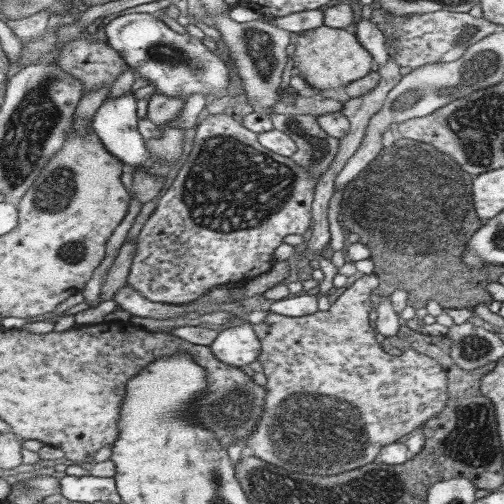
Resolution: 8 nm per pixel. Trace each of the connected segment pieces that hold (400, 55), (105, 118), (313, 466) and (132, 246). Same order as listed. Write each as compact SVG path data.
M379 8L367 10L367 15L374 26L382 31L386 47L388 47L390 54L395 56L397 64L400 67L410 67L413 70L426 64L452 62L460 59L472 44L503 29L500 24L492 23L484 17L476 18L470 13L464 12L432 10L426 14L394 16L383 8Z
M130 90L130 92L122 95L116 99L108 97L104 100L92 120L91 128L100 138L100 142L104 144L104 148L124 163L127 169L133 171L138 169L139 166L144 166L150 160L150 151L146 148L145 139L138 132L137 100L133 96L134 92Z
M376 274L364 275L336 302L323 304L315 314L284 317L267 311L262 324L252 324L262 347L257 360L267 378L262 420L243 443L254 451L256 458L304 474L340 474L374 462L382 447L444 411L448 380L442 363L413 349L404 355L390 355L382 349L381 339L374 336L374 324L369 320L373 310L370 296L378 290L379 282Z
M136 239L128 240L121 246L118 256L108 271L107 278L100 292L100 302L105 300L114 300L114 293L124 287L127 282L130 266L132 266L132 258L136 254Z

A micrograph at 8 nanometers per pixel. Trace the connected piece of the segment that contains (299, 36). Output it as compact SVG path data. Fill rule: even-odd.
M322 25L318 28L302 32L292 32L289 46L287 47L287 56L292 57L296 68L295 73L306 75L306 80L310 88L314 88L316 93L324 90L330 90L337 86L346 86L354 80L359 80L372 72L373 55L364 47L357 36L349 28L332 28Z

